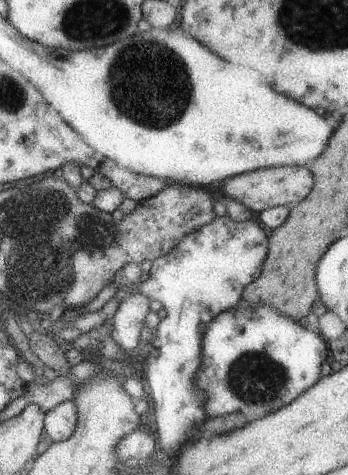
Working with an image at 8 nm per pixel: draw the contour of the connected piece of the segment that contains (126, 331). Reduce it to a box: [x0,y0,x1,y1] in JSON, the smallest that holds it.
[111,294,151,352]

